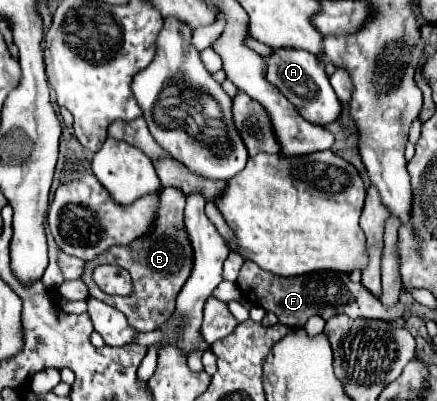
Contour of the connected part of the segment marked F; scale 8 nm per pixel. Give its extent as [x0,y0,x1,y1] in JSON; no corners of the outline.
[237,262,405,328]

